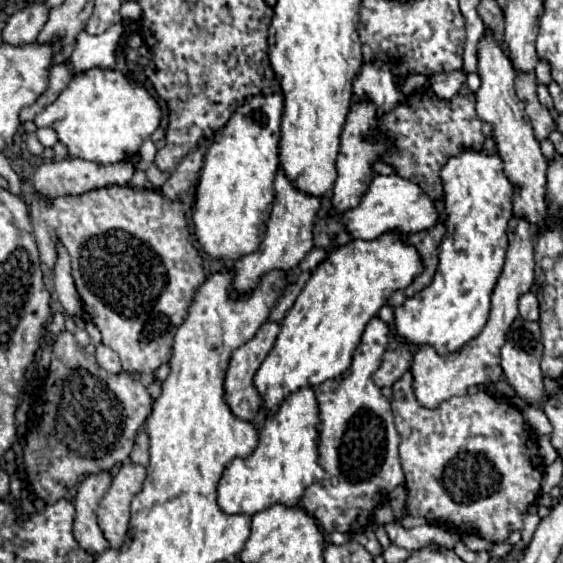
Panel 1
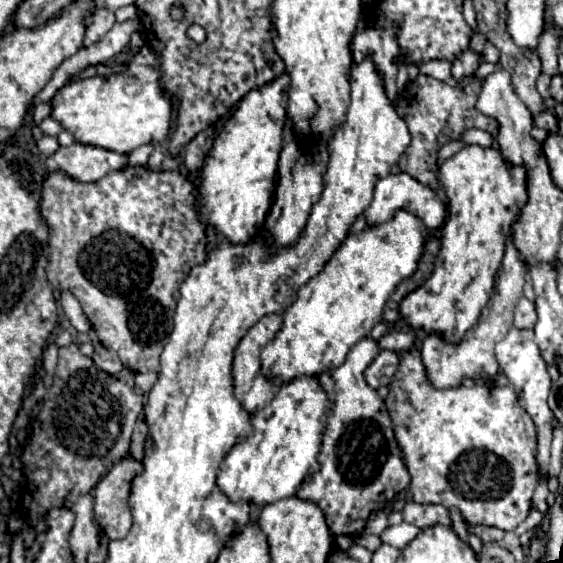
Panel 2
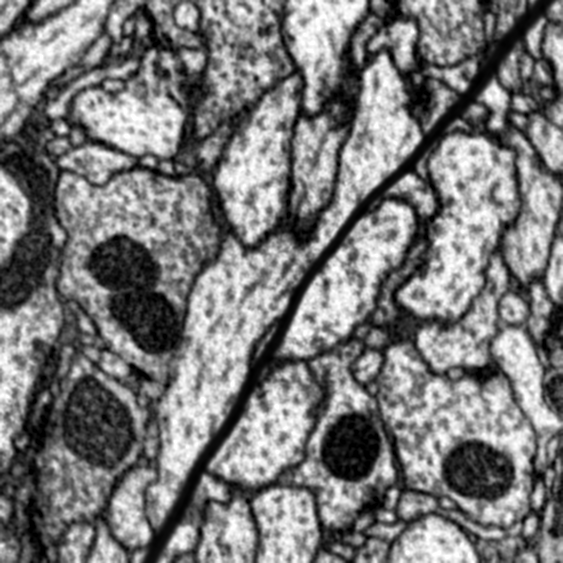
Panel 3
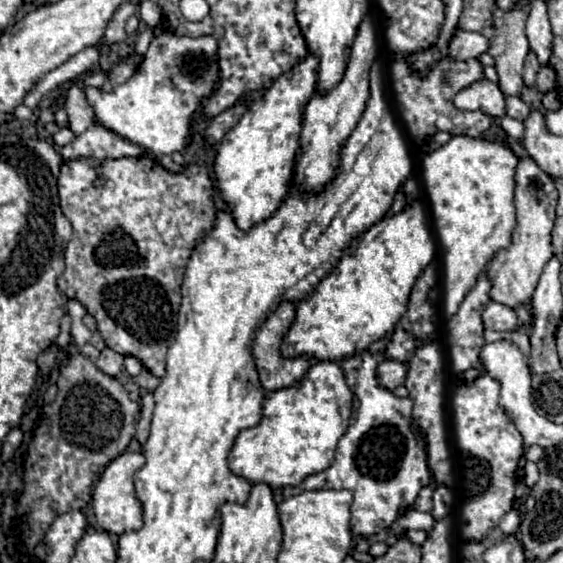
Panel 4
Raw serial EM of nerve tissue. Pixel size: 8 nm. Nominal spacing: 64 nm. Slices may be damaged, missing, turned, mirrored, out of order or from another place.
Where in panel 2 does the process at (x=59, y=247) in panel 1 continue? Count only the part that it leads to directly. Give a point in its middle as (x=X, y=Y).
(x=71, y=305)

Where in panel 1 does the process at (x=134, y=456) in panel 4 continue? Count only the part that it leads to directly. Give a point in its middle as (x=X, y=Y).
(x=114, y=514)

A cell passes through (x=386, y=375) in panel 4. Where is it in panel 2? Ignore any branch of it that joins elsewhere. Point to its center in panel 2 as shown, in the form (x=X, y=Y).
(x=379, y=376)

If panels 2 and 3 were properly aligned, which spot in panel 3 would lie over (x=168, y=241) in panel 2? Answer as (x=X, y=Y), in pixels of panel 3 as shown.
(x=179, y=249)

